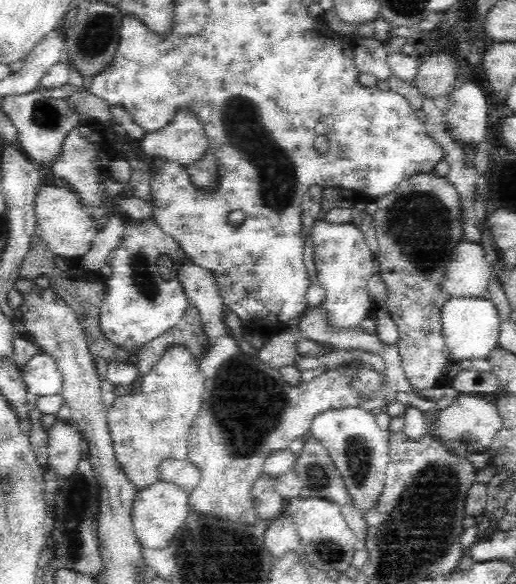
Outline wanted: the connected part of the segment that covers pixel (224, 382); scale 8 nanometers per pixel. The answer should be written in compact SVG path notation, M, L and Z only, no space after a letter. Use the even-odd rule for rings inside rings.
M187 262L177 278L189 304L197 308L203 328L207 328L207 334L213 340L213 348L201 360L201 374L205 376L203 408L189 434L187 462L193 464L201 476L197 490L189 496L191 512L239 526L255 526L259 518L253 510L251 490L263 476L267 458L279 450L287 450L289 444L303 434L311 434L317 412L327 408L361 408L373 404L377 396L385 396L387 370L377 368L377 364L371 368L367 362L351 360L345 366L327 370L323 376L305 382L301 388L291 388L281 378L279 370L263 366L257 356L243 354L237 340L227 334L227 328L223 326L223 300L211 270ZM365 372L375 376L375 386L369 384L367 388L361 388L359 382Z

